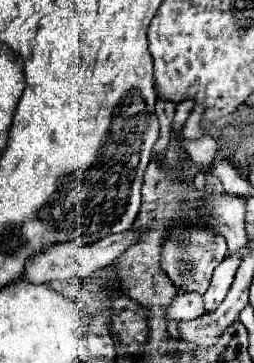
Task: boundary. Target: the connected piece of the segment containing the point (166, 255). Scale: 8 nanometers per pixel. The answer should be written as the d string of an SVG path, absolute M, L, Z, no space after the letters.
M175 225L171 233L167 233L161 249L161 265L173 285L183 293L205 293L213 275L213 269L221 263L221 257L227 255L227 245L223 237L217 233L209 233L207 229L193 229L189 225Z

